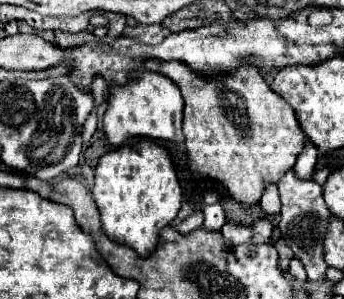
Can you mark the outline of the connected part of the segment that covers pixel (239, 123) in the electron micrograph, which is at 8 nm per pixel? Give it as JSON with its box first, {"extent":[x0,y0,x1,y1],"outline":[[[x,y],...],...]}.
{"extent":[142,59,306,205],"outline":[[[150,59],[142,65],[170,77],[182,91],[184,143],[194,173],[224,183],[234,199],[252,205],[260,201],[268,183],[276,183],[284,169],[294,167],[306,141],[304,131],[294,109],[270,89],[254,65],[238,65],[230,75],[200,75],[184,61]]]}

